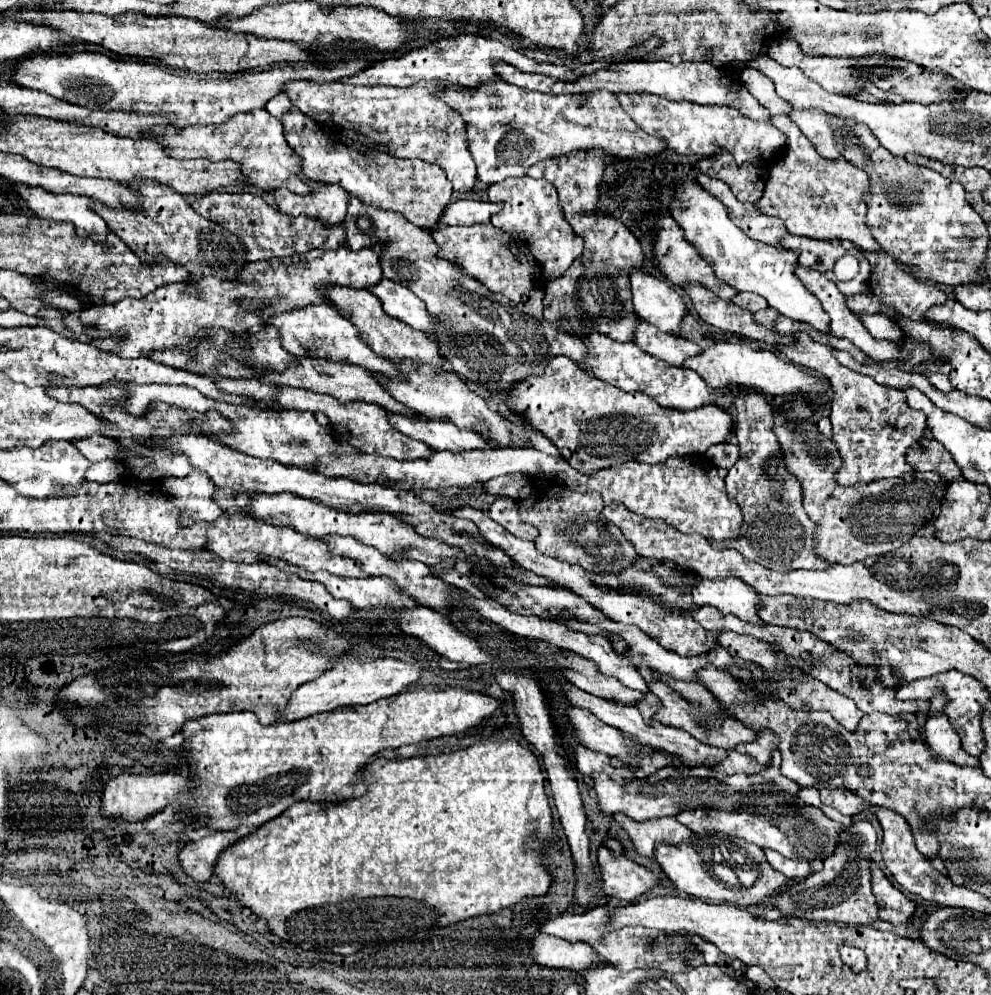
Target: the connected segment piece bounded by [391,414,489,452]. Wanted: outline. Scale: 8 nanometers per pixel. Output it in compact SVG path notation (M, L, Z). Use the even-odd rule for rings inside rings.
M391 414L391 424L405 436L429 444L433 450L489 450L489 444L481 436L477 436L477 432L459 430L451 422L437 422L425 416L417 416L415 420L411 420L407 416Z

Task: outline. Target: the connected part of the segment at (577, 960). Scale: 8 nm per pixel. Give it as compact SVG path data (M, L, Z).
M537 934L533 938L531 956L541 966L551 968L569 968L573 972L585 972L589 968L595 968L595 962L599 958L597 950L583 942L567 942L557 936L549 934Z

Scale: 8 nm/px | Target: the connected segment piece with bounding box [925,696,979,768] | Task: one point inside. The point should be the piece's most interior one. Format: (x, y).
(941, 739)

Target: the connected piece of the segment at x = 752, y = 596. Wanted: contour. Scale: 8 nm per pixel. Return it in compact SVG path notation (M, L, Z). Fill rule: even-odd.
M699 578L697 584L691 586L693 602L697 606L711 604L719 608L723 614L735 614L741 620L759 624L757 608L759 608L759 596L753 588L743 584L743 580L707 580Z

